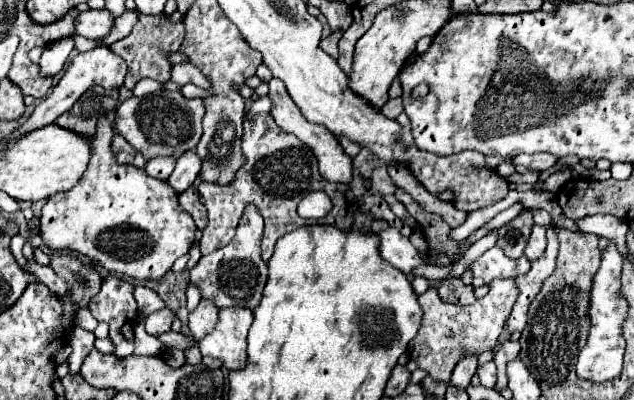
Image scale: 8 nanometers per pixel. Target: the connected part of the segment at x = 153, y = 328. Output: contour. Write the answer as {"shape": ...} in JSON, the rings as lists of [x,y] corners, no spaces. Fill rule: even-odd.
{"shape":[[[164,308],[164,310],[158,310],[158,312],[152,312],[144,318],[145,330],[152,336],[158,336],[162,332],[168,332],[170,330],[170,322],[174,318],[174,312]]]}

